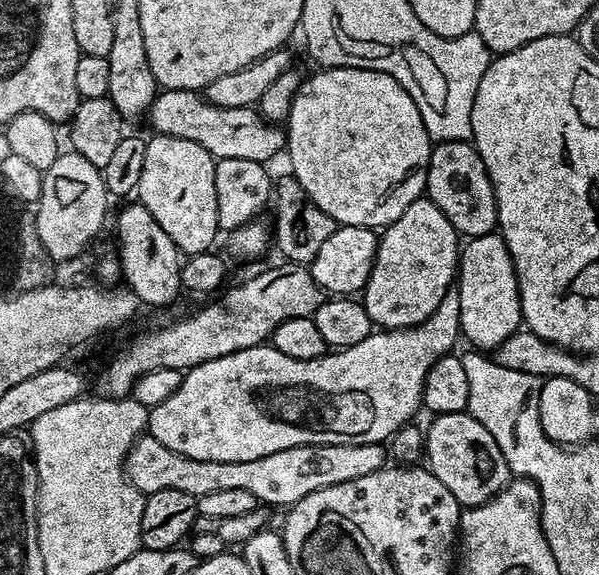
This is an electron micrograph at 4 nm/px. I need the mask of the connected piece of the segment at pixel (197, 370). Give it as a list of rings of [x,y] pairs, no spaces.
[[[452,290],[441,298],[441,306],[425,322],[415,325],[414,328],[392,328],[390,330],[372,331],[365,342],[357,342],[357,346],[340,348],[328,351],[325,356],[318,356],[312,360],[298,360],[281,354],[281,350],[271,347],[270,343],[258,344],[255,348],[237,350],[233,354],[223,354],[221,358],[213,358],[209,362],[201,362],[197,366],[186,369],[183,381],[176,392],[156,408],[150,409],[147,418],[149,435],[157,438],[161,446],[169,446],[169,450],[177,450],[177,454],[185,454],[189,458],[197,458],[205,462],[253,462],[253,458],[265,458],[265,454],[277,454],[277,450],[289,450],[293,446],[306,444],[383,444],[400,428],[412,423],[411,415],[420,411],[423,403],[423,387],[427,375],[433,365],[442,356],[448,355],[455,343],[461,340],[461,302],[458,300],[458,291]]]

